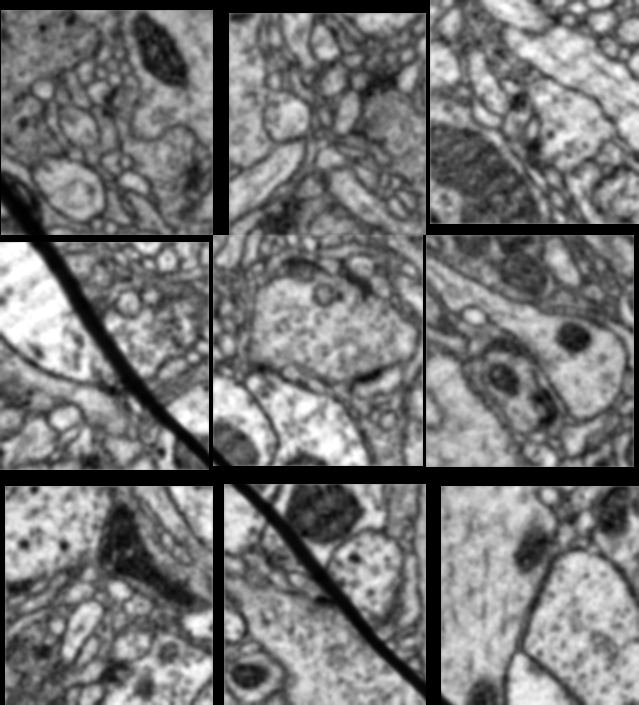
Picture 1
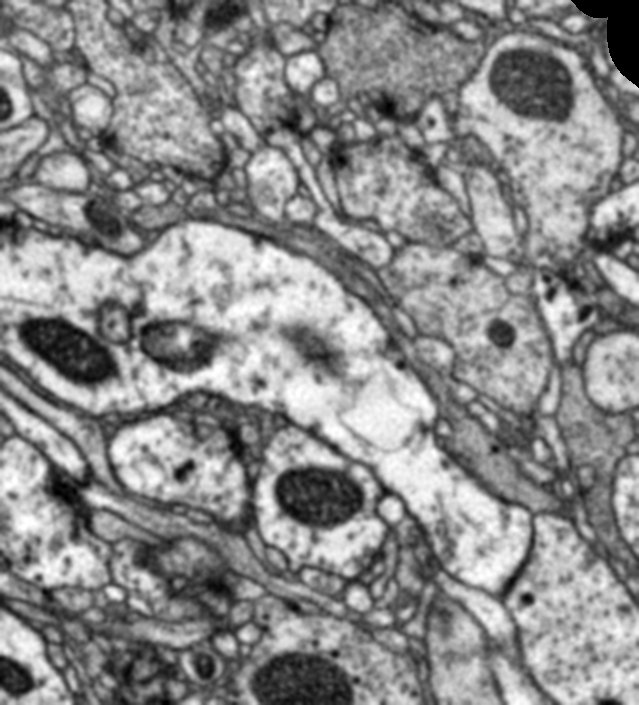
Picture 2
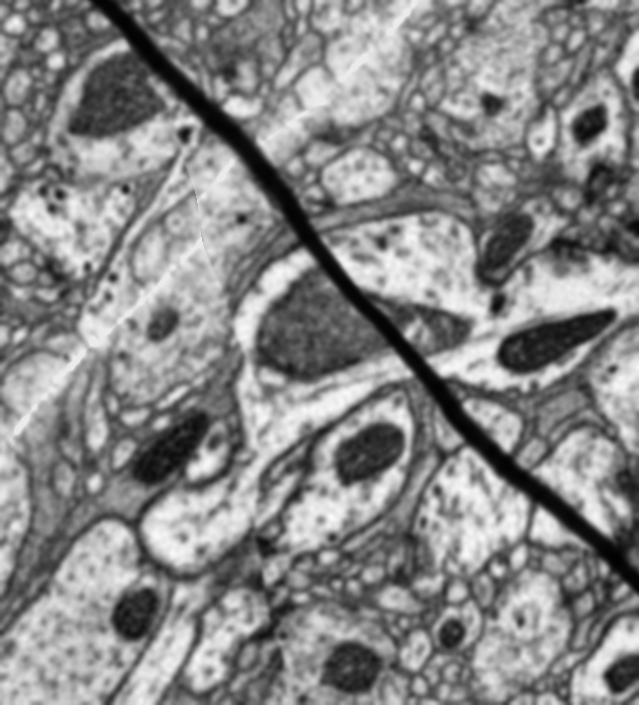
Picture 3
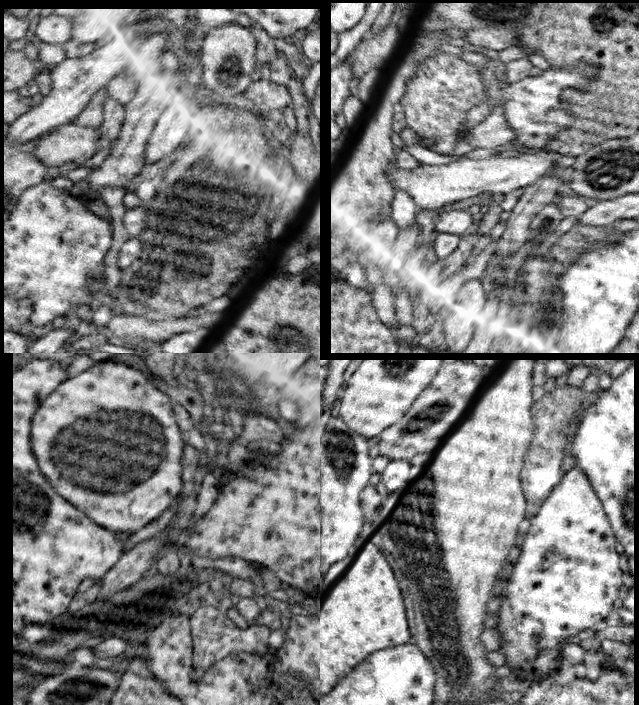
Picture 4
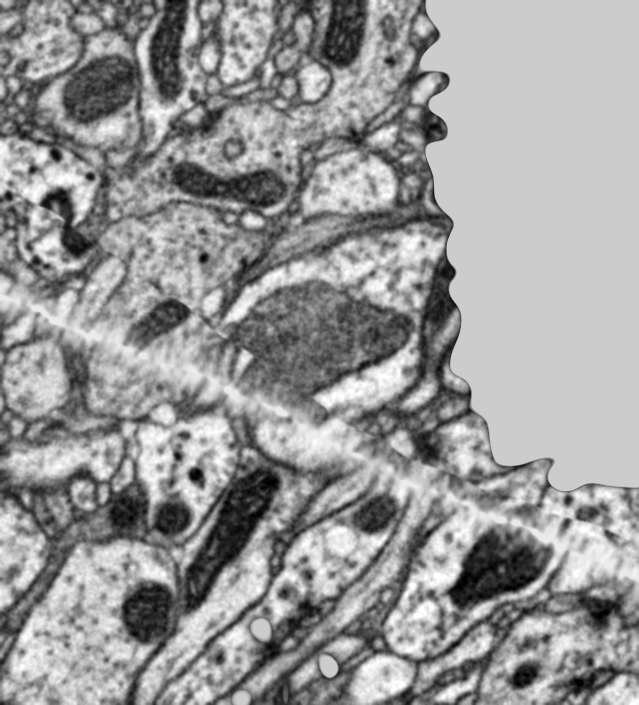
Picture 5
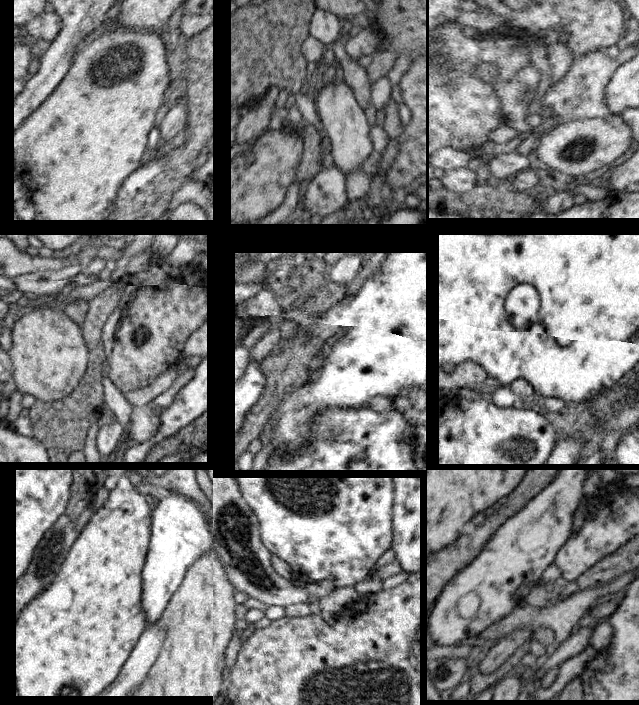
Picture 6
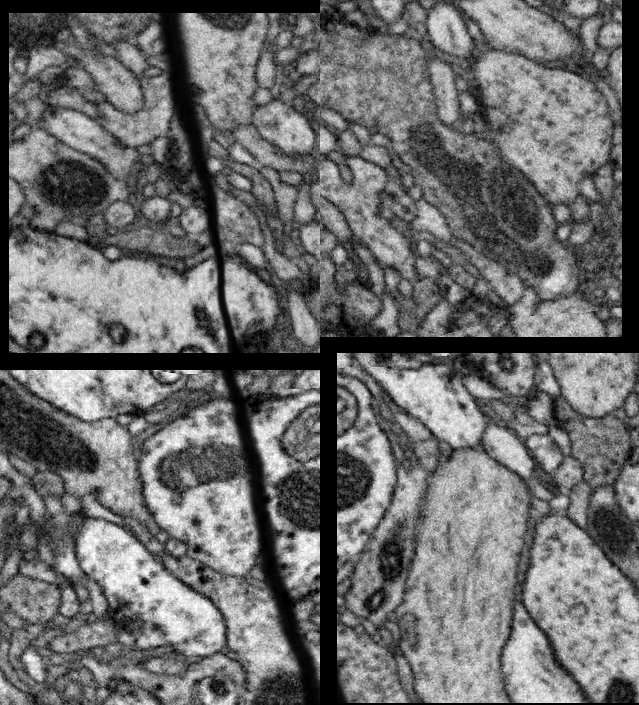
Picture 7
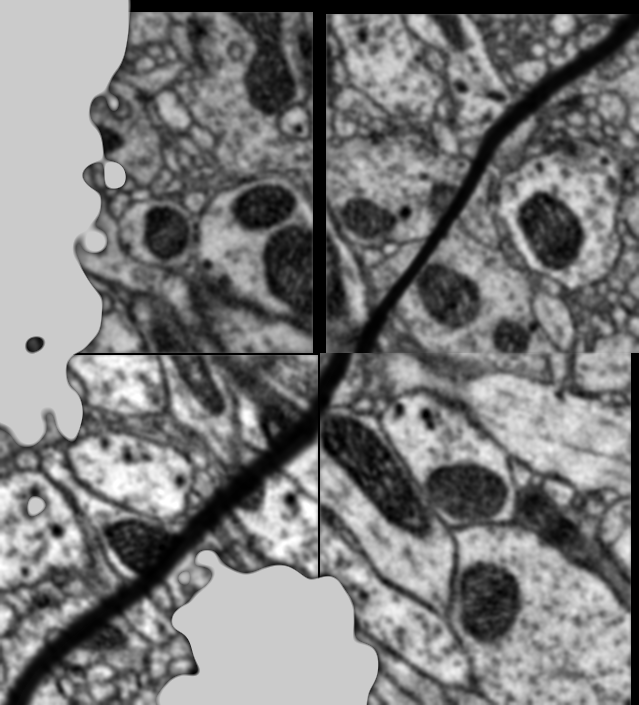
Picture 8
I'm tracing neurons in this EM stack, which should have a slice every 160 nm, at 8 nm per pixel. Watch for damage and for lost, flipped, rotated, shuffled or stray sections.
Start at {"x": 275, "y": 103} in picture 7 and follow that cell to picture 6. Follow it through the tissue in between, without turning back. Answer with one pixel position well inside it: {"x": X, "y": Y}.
{"x": 339, "y": 116}

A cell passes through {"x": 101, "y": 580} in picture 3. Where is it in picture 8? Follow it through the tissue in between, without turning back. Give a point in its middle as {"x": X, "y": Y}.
{"x": 551, "y": 643}

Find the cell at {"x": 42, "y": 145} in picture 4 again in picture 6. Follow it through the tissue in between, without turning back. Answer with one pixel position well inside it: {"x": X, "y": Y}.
{"x": 75, "y": 151}

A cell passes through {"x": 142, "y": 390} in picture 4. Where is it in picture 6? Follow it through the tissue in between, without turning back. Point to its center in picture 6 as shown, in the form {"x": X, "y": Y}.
{"x": 468, "y": 458}

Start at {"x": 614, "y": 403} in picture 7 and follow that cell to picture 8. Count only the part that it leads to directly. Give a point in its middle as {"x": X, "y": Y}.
{"x": 606, "y": 355}

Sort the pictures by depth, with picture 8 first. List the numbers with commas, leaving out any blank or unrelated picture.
8, 5, 3, 2, 6, 7, 1, 4

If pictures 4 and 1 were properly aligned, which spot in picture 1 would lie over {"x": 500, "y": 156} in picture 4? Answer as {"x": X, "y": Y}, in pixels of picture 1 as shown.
{"x": 109, "y": 186}

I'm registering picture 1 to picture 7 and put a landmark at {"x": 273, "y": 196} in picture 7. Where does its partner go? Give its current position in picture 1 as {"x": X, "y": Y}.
{"x": 271, "y": 203}

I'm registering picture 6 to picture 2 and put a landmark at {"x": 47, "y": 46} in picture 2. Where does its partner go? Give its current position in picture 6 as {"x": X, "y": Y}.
{"x": 604, "y": 29}

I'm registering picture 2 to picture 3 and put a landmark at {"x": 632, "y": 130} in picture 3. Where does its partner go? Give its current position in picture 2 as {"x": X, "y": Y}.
{"x": 8, "y": 143}

